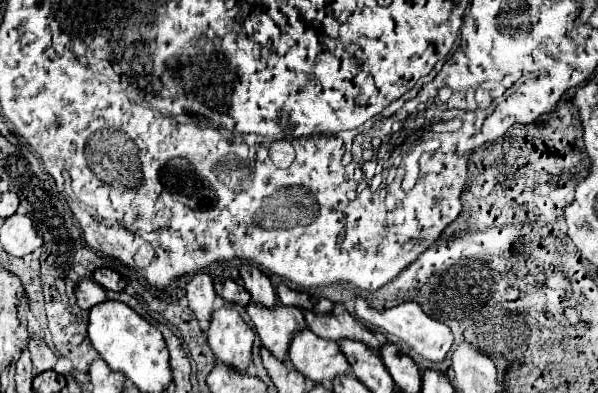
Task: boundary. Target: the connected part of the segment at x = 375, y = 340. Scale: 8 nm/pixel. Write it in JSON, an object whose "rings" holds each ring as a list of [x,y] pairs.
{"rings":[[[335,304],[331,312],[327,314],[317,314],[317,312],[305,312],[305,320],[307,326],[321,338],[327,340],[343,340],[343,338],[351,338],[351,340],[361,340],[365,342],[371,350],[379,350],[387,340],[383,338],[383,334],[371,332],[361,320],[357,320],[355,316],[351,316],[343,304]]]}

